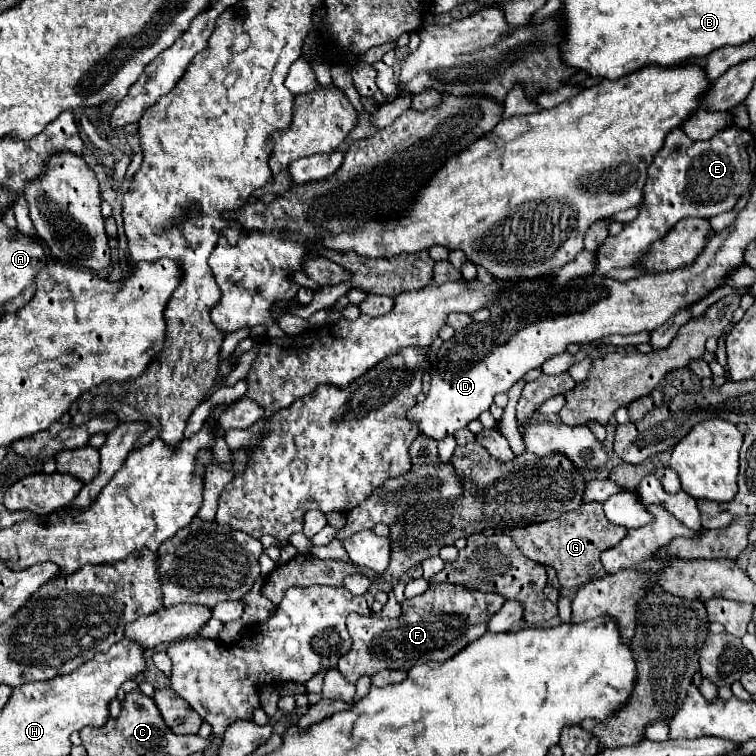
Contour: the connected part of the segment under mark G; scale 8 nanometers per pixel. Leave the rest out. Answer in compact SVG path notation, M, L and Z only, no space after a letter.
M597 501L583 503L579 509L561 515L555 521L545 523L533 523L521 529L511 531L511 537L519 551L547 567L553 567L557 571L559 583L565 589L581 587L583 583L591 581L601 569L601 553L615 547L623 535L627 533L625 527L615 527L603 513L603 505Z

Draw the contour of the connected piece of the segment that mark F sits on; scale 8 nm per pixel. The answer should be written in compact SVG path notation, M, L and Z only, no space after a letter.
M431 583L423 595L401 603L403 615L399 619L363 617L351 613L347 617L347 629L351 633L353 647L339 659L337 669L347 681L357 683L359 677L371 677L383 669L409 671L413 665L427 661L443 663L487 631L487 599L489 595L481 595L477 591L463 591L463 587L451 587L447 583Z

